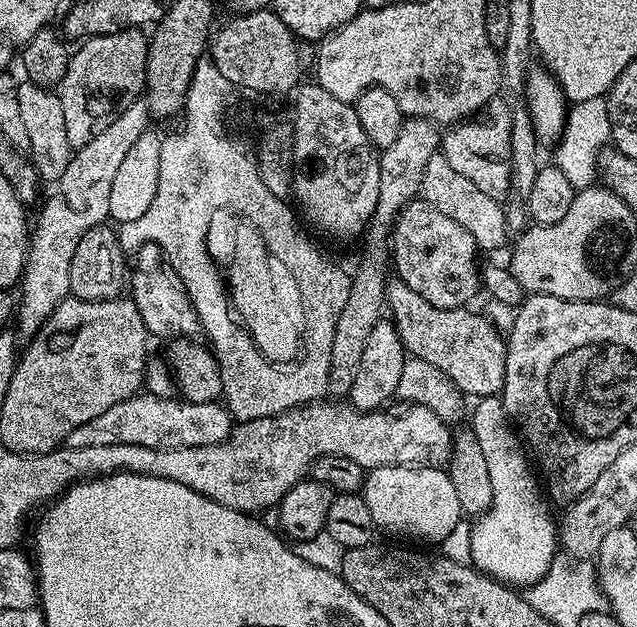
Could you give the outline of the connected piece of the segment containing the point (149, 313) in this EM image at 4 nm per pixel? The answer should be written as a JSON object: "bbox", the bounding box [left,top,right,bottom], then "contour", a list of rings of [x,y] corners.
{"bbox":[129,243,200,338],"contour":[[[144,243],[137,251],[138,257],[139,273],[132,272],[130,274],[129,296],[134,301],[137,311],[141,311],[141,319],[145,323],[148,334],[152,338],[194,338],[200,332],[199,316],[191,305],[191,300],[181,283],[181,279],[165,264],[156,245]]]}

